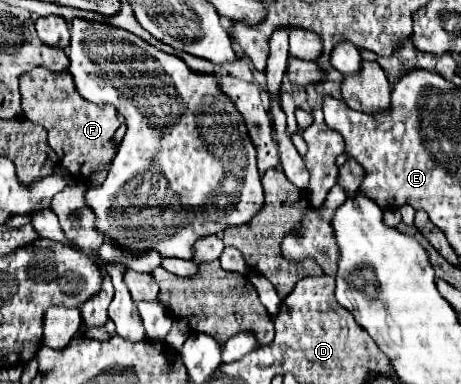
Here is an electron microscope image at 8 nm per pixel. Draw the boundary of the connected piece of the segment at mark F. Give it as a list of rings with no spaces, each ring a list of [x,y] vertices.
[[[35,68],[33,72],[21,76],[21,106],[27,120],[33,124],[45,126],[49,132],[49,146],[57,152],[59,158],[65,154],[75,154],[73,160],[79,166],[79,172],[73,174],[75,178],[87,182],[93,172],[97,172],[101,166],[111,164],[117,152],[115,132],[121,126],[119,112],[111,104],[93,104],[83,100],[75,92],[75,84],[71,74],[51,74],[45,68]]]

